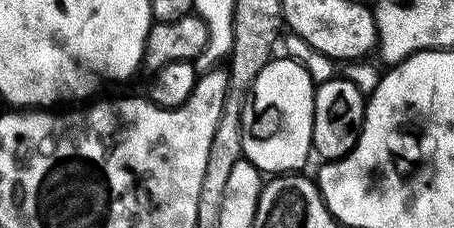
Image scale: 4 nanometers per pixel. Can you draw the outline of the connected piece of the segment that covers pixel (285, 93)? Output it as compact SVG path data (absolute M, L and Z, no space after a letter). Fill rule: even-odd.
M278 57L271 58L270 61L260 69L259 75L255 77L254 83L250 87L248 106L242 114L242 155L249 163L256 165L259 171L269 173L271 176L301 172L303 170L302 166L306 163L306 158L312 155L312 144L314 141L314 88L316 86L314 78L310 76L308 69L304 69L304 65L300 65L289 57L281 58L282 59L278 59Z

